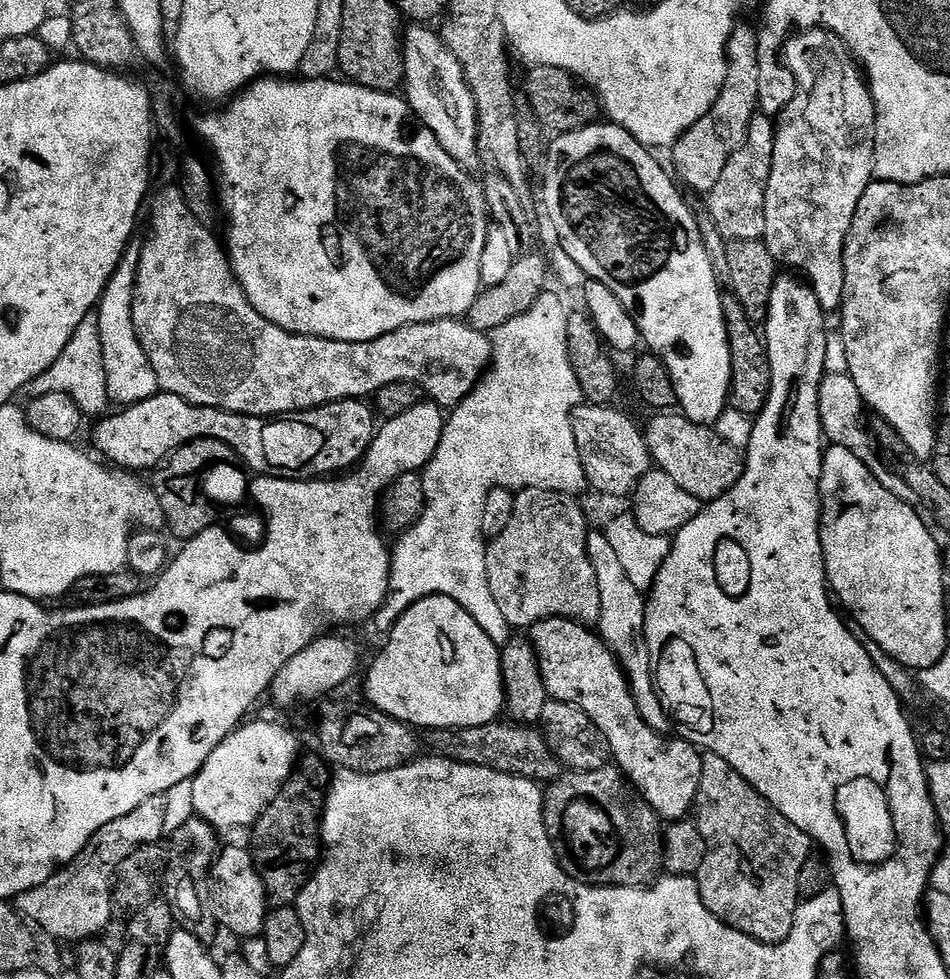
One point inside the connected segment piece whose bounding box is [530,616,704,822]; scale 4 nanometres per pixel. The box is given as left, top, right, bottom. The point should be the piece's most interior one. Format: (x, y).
(578, 667)

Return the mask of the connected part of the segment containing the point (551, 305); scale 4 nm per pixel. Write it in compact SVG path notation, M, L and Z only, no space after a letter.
M548 290L538 302L534 302L534 306L530 306L530 310L526 310L526 314L510 318L510 322L498 326L490 334L493 353L490 371L461 404L451 409L438 450L422 469L428 504L420 521L403 533L391 549L392 577L388 593L374 617L374 624L381 628L381 633L391 632L414 602L427 596L449 596L467 607L468 613L482 625L497 646L507 644L513 635L514 629L506 622L506 614L502 614L484 571L488 557L484 520L488 516L488 502L493 492L497 488L545 488L551 492L580 494L583 488L589 487L572 429L572 414L582 403L582 389L570 362L569 311L569 305L564 305L552 290Z

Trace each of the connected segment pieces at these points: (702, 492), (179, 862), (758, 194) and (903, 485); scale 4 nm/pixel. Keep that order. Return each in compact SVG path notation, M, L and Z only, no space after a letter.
M656 414L646 424L648 453L655 467L670 474L686 494L694 494L702 502L726 495L744 477L745 457L741 449L730 446L711 427L690 422L683 414Z
M193 817L190 822L186 822L178 831L171 835L171 844L168 844L168 867L164 877L164 896L172 908L172 915L175 923L185 932L192 933L205 946L211 943L220 935L220 927L216 921L215 911L208 903L208 888L210 882L210 871L215 864L216 857L220 853L218 846L219 833L212 824L205 822L201 817Z
M758 114L750 122L746 142L722 170L718 186L710 193L708 204L712 210L711 221L716 223L721 237L725 241L763 240L766 230L766 190L770 182L770 170L774 162L774 142L777 125L764 114Z
M831 372L825 375L819 388L819 410L825 437L832 444L842 445L850 450L872 471L874 478L878 478L878 482L882 482L882 486L886 486L886 490L890 490L890 494L894 494L899 500L911 501L913 499L912 487L904 480L903 475L899 471L891 472L884 465L883 458L878 456L880 450L875 435L870 428L867 429L866 405L852 376L842 372Z

